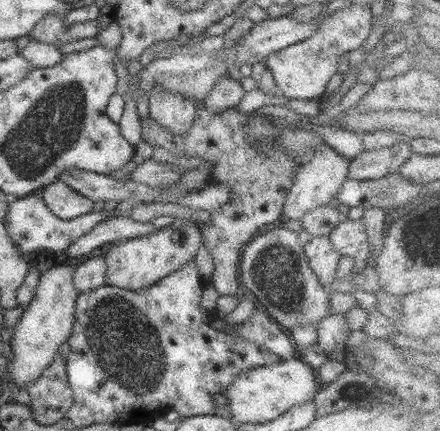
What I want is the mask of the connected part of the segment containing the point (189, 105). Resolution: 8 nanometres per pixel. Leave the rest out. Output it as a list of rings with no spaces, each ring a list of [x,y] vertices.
[[[154,85],[150,95],[150,117],[171,135],[183,135],[191,129],[195,121],[197,104],[193,99],[185,99],[177,93],[163,93],[160,85]]]

